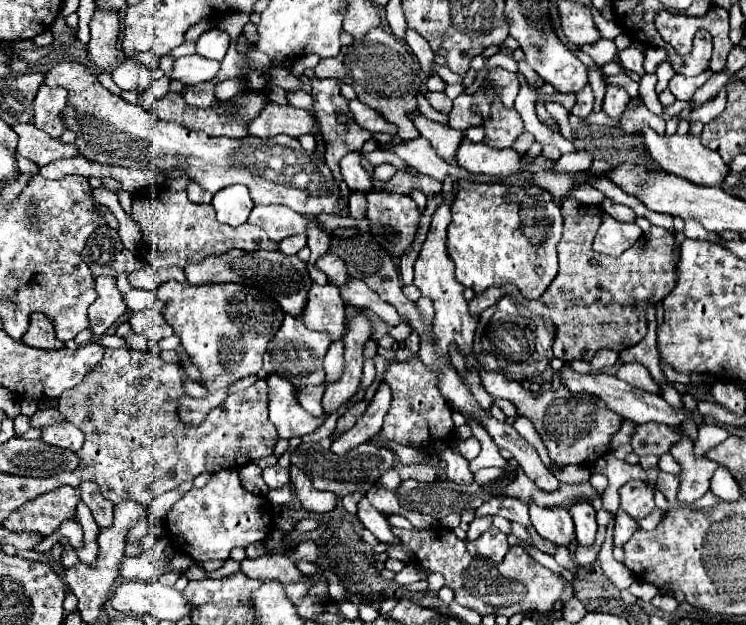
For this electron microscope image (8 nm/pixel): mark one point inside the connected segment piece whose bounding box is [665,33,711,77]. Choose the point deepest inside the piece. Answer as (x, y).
(696, 62)

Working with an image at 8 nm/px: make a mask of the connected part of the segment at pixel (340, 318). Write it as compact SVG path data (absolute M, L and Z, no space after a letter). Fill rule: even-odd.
M331 283L325 287L313 285L309 289L309 301L301 319L309 329L327 331L333 341L337 341L343 335L345 325L345 307L339 287Z

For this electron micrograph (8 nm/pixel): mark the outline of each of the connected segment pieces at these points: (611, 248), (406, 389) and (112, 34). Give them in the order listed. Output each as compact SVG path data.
M603 215L603 223L595 235L593 249L603 255L619 257L623 251L627 251L637 243L641 233L643 231L635 223L623 223L623 221L615 221L609 215Z
M405 361L405 363L387 363L383 383L391 389L391 409L387 411L385 423L377 435L379 447L387 447L387 441L415 447L423 451L425 463L413 463L403 465L397 457L393 461L393 469L397 469L401 481L405 479L417 479L417 481L433 481L437 477L437 467L441 461L441 453L451 445L455 439L455 425L451 419L451 407L447 401L443 401L443 395L439 393L439 387L435 385L435 375L427 365L421 361Z
M95 7L95 13L89 21L89 55L91 61L101 67L109 69L117 61L117 37L119 37L119 15L109 9Z

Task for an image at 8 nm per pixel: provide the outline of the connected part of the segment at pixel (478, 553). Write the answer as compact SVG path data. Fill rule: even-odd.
M491 527L491 529L485 531L479 539L467 541L467 549L469 549L469 553L473 553L475 557L487 557L487 559L499 563L499 561L503 561L503 557L505 557L507 551L509 551L507 535L501 533L501 531L495 529L495 527Z

